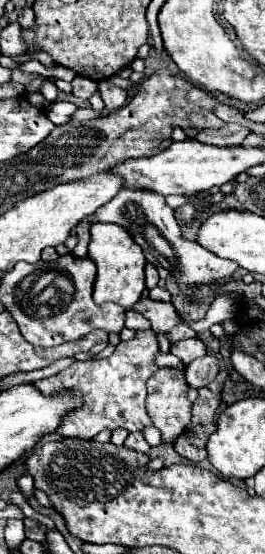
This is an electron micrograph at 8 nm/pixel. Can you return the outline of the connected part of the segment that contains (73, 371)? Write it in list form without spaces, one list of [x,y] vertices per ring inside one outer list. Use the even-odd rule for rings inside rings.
[[[143,330],[137,332],[133,340],[119,342],[109,358],[91,358],[85,362],[75,360],[69,368],[61,370],[59,374],[35,382],[35,386],[43,390],[43,394],[55,394],[61,390],[79,390],[83,396],[83,406],[67,414],[57,432],[61,436],[71,438],[93,438],[101,430],[125,428],[129,432],[135,432],[151,426],[151,418],[145,412],[145,396],[147,396],[145,382],[155,370],[159,370],[159,366],[153,362],[157,352],[159,346],[155,332]]]

